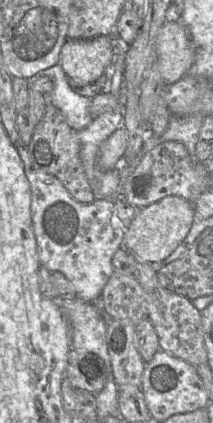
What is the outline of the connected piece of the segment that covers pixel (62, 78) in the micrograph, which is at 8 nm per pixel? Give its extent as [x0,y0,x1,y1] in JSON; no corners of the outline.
[39,63,93,131]

